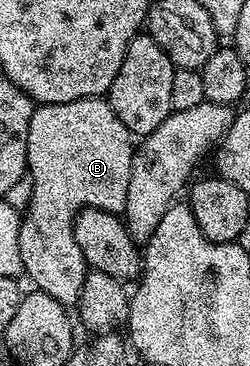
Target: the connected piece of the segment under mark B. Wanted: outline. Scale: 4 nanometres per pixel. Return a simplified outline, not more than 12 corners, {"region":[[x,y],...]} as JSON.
{"region":[[104,97],[37,104],[18,247],[79,302],[76,214],[126,207],[134,134]]}

